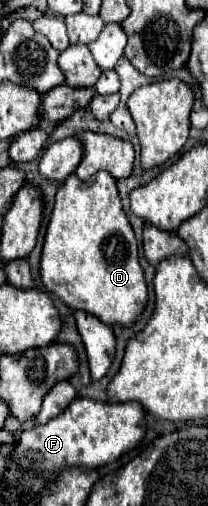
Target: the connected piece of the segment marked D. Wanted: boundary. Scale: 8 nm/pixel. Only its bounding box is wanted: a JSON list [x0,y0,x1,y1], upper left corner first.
[40,172,148,380]

